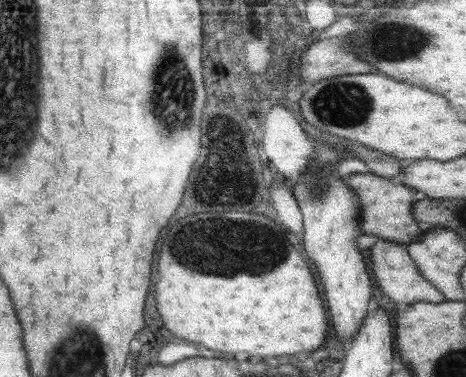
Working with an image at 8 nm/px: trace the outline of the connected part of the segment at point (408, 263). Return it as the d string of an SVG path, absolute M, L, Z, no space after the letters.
M379 239L372 248L370 248L372 257L372 270L379 284L379 290L387 296L390 302L405 307L412 303L424 301L430 303L439 303L446 301L444 294L434 287L416 266L416 263L410 257L408 247L405 244Z

